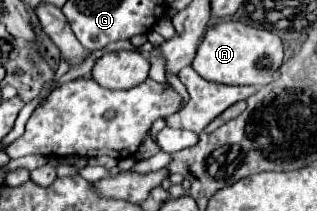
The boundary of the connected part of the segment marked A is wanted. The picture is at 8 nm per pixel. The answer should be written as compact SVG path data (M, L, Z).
M230 20L208 28L202 44L198 46L192 68L208 82L234 86L264 86L276 80L278 70L282 66L282 56L282 40L274 32Z

